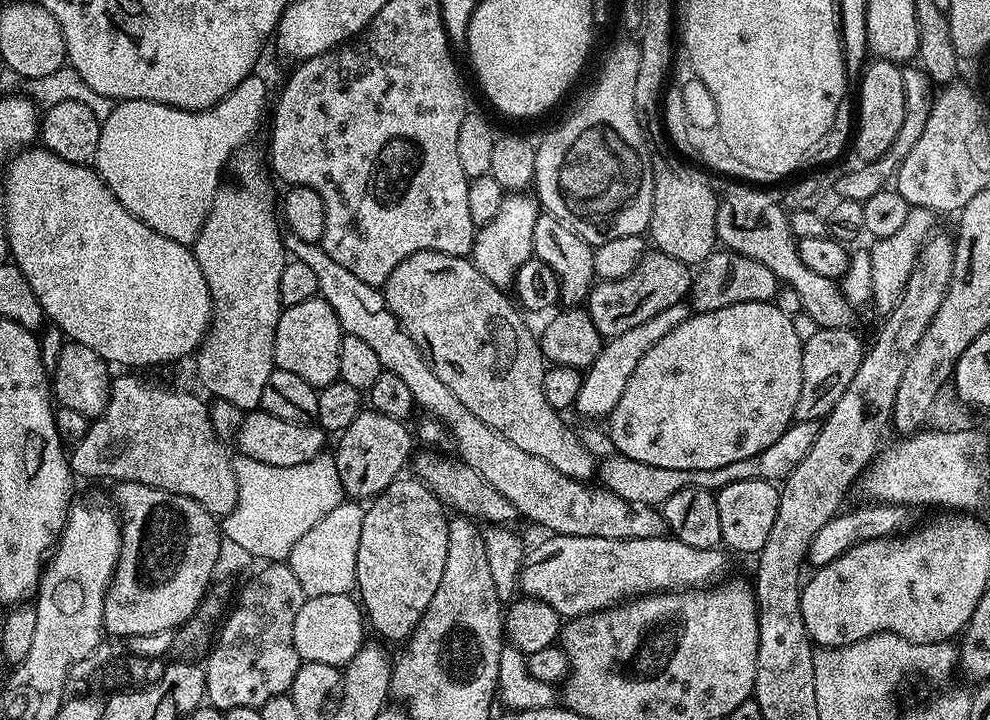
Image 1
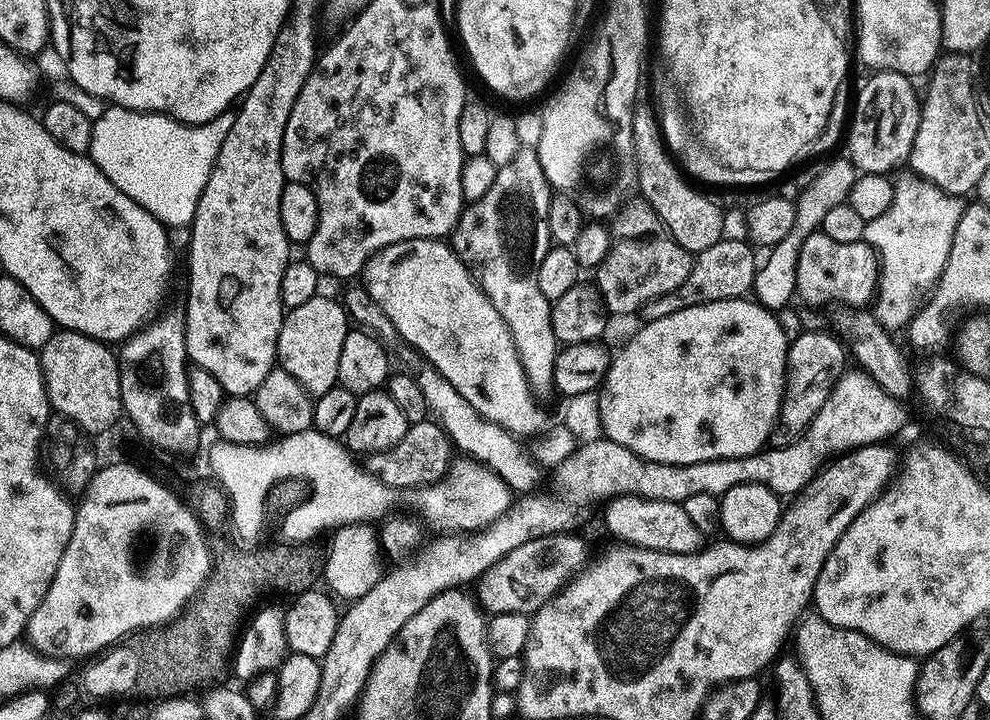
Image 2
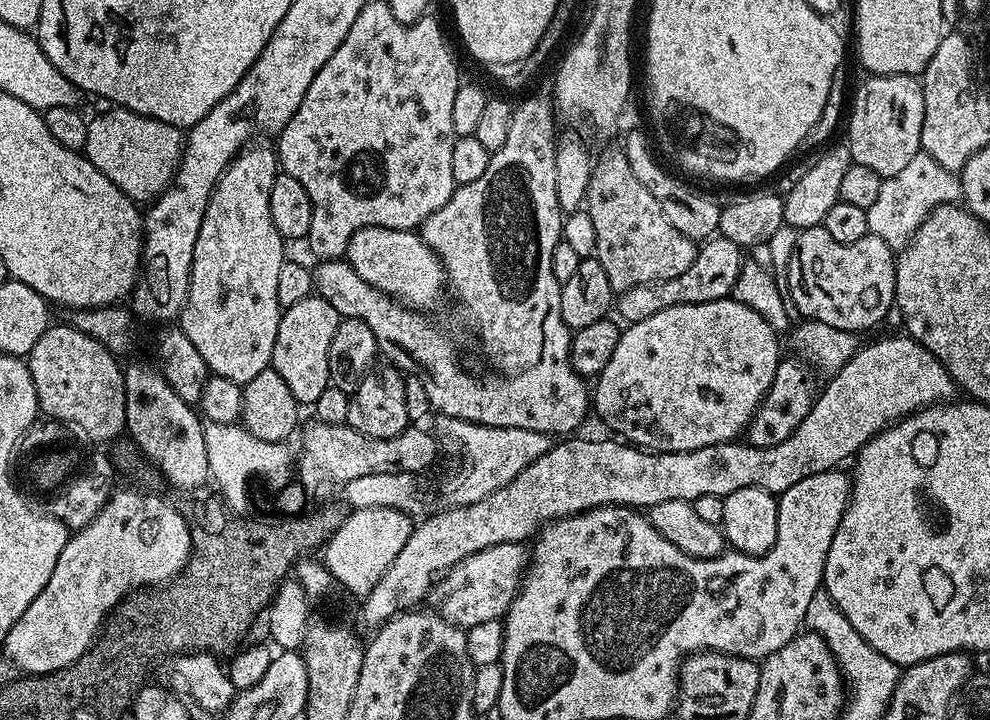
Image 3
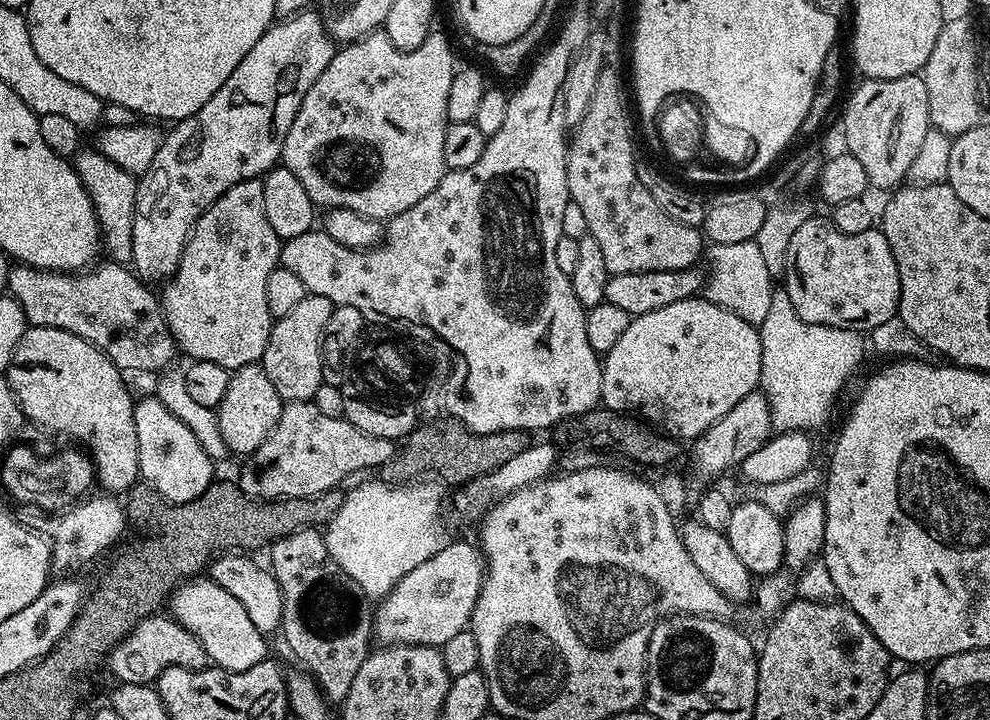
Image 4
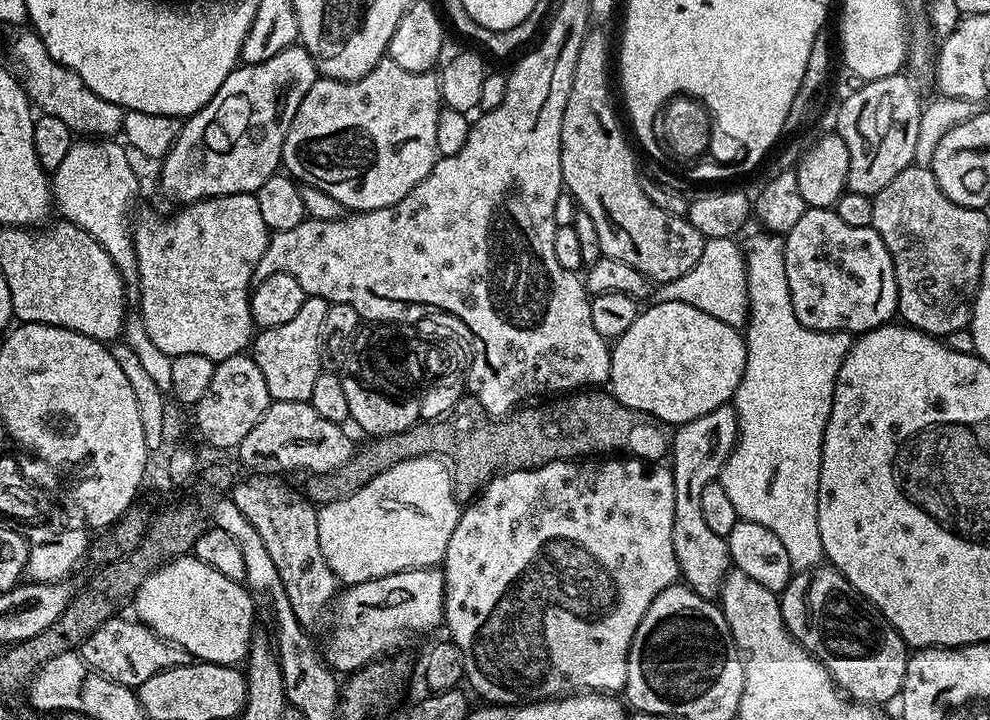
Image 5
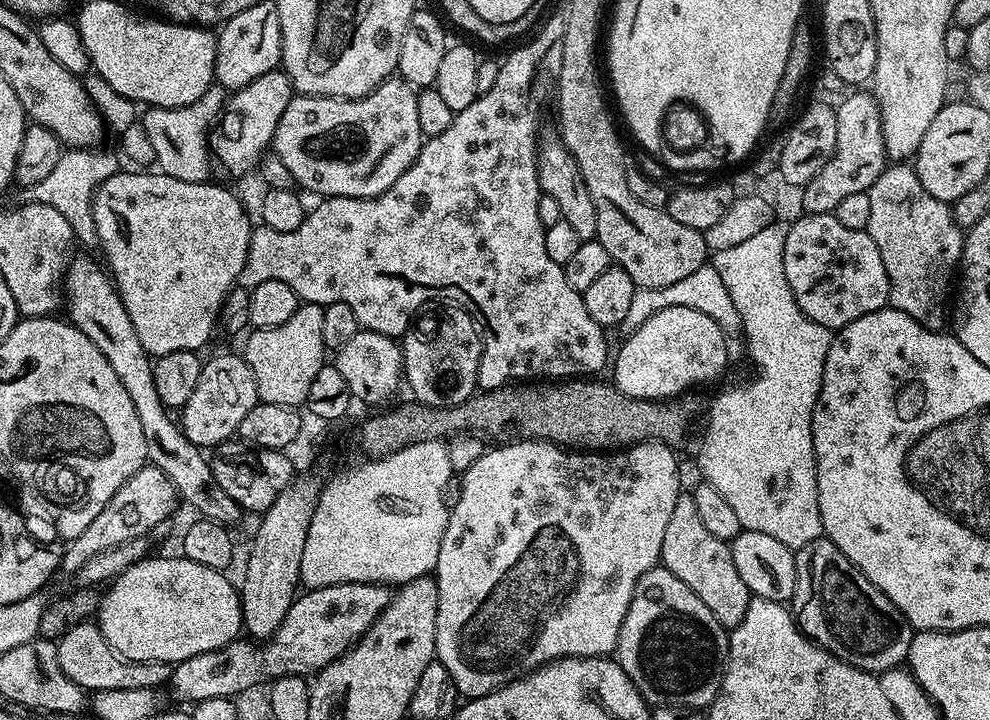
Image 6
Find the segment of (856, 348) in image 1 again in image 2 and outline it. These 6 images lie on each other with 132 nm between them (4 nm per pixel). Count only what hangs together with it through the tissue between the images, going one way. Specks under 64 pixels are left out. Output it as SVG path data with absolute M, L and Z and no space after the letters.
M804 330L800 337L788 346L788 380L784 383L784 397L778 421L781 429L803 434L812 425L812 420L826 406L826 398L834 390L840 375L846 370L846 348L831 331L810 332Z

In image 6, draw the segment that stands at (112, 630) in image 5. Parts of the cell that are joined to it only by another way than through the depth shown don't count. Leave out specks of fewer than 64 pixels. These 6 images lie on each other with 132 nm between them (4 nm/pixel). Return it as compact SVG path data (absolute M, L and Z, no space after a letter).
M85 622L75 624L66 634L55 641L58 654L58 666L70 682L89 693L98 690L142 690L143 688L159 689L167 685L172 676L173 665L154 664L147 660L131 660L114 650L110 642L100 632L99 623Z

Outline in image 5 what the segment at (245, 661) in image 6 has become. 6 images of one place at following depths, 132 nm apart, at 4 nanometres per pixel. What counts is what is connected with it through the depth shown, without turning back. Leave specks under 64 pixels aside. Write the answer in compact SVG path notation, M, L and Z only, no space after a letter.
M439 567L411 568L386 574L370 582L347 585L335 597L328 641L324 650L322 646L322 656L328 667L337 673L351 674L395 653L392 652L395 648L406 647L411 640L434 631L436 627L439 629L443 623L444 574Z

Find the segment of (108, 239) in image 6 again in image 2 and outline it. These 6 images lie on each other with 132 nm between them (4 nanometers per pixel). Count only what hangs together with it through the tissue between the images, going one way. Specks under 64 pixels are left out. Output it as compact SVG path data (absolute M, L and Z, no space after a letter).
M306 14L292 20L291 24L285 24L280 29L278 38L274 42L274 50L270 50L270 58L266 66L262 66L262 74L254 82L254 86L243 97L239 105L240 113L237 111L232 118L230 134L222 142L222 150L218 150L218 158L210 170L210 178L203 181L204 189L202 198L198 198L198 210L194 214L190 225L192 241L188 244L188 309L182 313L184 322L184 341L188 351L188 359L195 367L206 370L222 386L222 390L228 396L251 397L262 386L262 378L270 374L272 368L277 367L276 351L278 350L278 334L282 330L282 322L286 315L286 309L282 302L282 270L286 270L290 259L290 245L286 238L286 230L282 230L282 214L278 214L278 206L282 202L282 190L285 186L284 171L282 170L282 138L284 127L290 118L290 110L306 82L306 78L312 73L312 65L316 63L318 55L318 40L313 37L308 40L308 18Z

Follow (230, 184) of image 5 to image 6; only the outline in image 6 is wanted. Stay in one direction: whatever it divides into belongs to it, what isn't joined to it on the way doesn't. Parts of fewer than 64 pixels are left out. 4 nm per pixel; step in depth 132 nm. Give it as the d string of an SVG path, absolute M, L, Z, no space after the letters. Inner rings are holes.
M277 70L270 74L262 74L262 78L254 78L250 86L235 89L227 97L220 113L208 137L208 146L211 151L211 159L221 164L232 176L240 176L243 172L248 172L259 165L263 156L272 148L272 139L278 130L278 118L282 118L282 110L294 95L294 89L290 78L283 70ZM236 108L241 108L248 115L248 121L236 120L232 128L228 123L232 120Z

